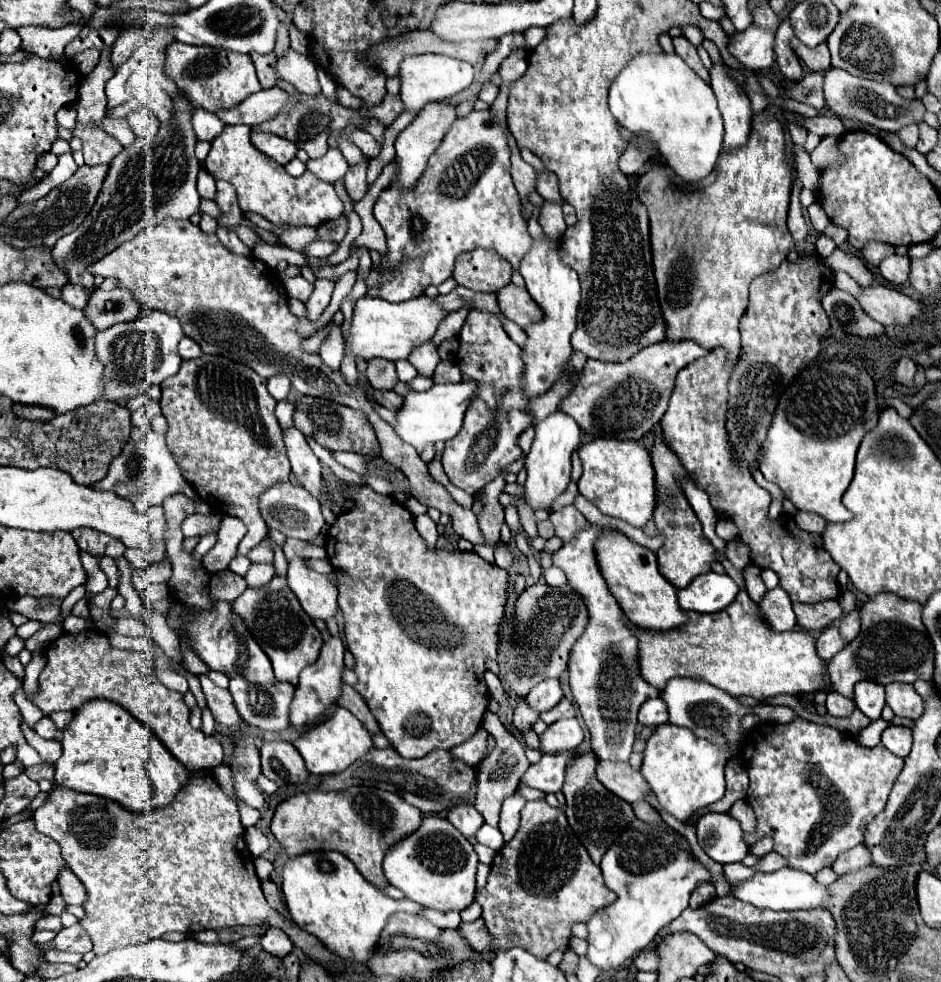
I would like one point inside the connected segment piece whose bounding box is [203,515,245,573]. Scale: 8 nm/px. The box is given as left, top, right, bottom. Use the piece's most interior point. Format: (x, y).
(232, 530)

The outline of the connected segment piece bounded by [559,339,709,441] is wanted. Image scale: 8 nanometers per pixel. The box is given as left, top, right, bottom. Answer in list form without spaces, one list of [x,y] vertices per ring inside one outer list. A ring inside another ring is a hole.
[[[661,341],[641,349],[625,363],[603,363],[589,359],[577,385],[563,399],[559,409],[569,413],[579,427],[595,437],[605,439],[633,439],[639,441],[645,433],[661,421],[669,395],[673,391],[675,375],[691,361],[707,355],[709,351],[695,341]]]

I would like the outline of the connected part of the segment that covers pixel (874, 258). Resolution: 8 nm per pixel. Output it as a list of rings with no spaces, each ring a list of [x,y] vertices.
[[[869,241],[865,247],[863,247],[863,257],[867,263],[871,265],[879,265],[877,261],[881,261],[883,257],[887,257],[889,253],[895,253],[895,247],[893,245],[887,245],[887,243],[881,243],[881,241]]]

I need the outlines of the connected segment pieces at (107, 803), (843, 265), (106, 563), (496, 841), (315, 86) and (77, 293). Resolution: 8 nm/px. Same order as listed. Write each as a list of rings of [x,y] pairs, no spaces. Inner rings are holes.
[[[211,771],[193,773],[189,783],[169,805],[151,809],[149,813],[133,813],[123,805],[117,805],[117,801],[59,787],[51,793],[47,803],[33,813],[33,821],[43,835],[59,841],[63,859],[87,889],[87,901],[83,903],[85,917],[79,921],[79,925],[89,933],[95,955],[103,955],[117,947],[159,939],[167,931],[197,933],[205,929],[265,923],[269,927],[283,929],[295,947],[303,949],[313,959],[325,961],[327,965],[341,965],[335,955],[317,943],[317,937],[305,933],[277,911],[273,913],[273,909],[267,905],[261,891],[261,881],[255,875],[253,857],[243,841],[245,827],[241,825],[239,805],[219,787]]]
[[[835,249],[831,255],[823,259],[825,265],[831,269],[831,271],[845,271],[849,273],[859,285],[869,285],[873,281],[873,275],[871,271],[865,267],[865,263],[855,257],[853,253],[843,253],[841,249]]]
[[[97,557],[99,559],[99,567],[107,573],[109,577],[109,585],[111,587],[117,587],[119,585],[119,571],[117,571],[117,565],[115,565],[115,559],[111,557]]]
[[[485,823],[485,825],[483,825],[479,831],[477,831],[477,841],[479,841],[481,845],[491,847],[493,851],[499,851],[499,849],[505,845],[501,831],[499,831],[497,827],[487,825],[487,823]]]
[[[289,49],[277,61],[277,75],[281,75],[281,79],[289,81],[303,93],[309,93],[309,95],[321,93],[321,85],[317,79],[317,65],[309,59],[309,55],[301,55]]]
[[[73,283],[65,285],[61,289],[61,293],[63,293],[61,299],[75,309],[83,309],[85,303],[87,303],[87,297],[89,297],[89,289],[85,289],[83,285],[73,285]]]

